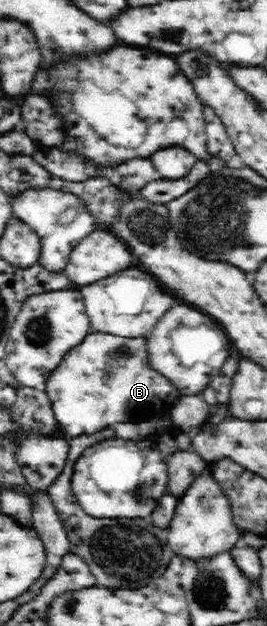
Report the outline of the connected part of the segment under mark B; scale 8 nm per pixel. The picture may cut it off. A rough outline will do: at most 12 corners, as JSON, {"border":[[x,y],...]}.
{"border":[[87,334],[46,378],[70,436],[183,396],[146,338]]}

